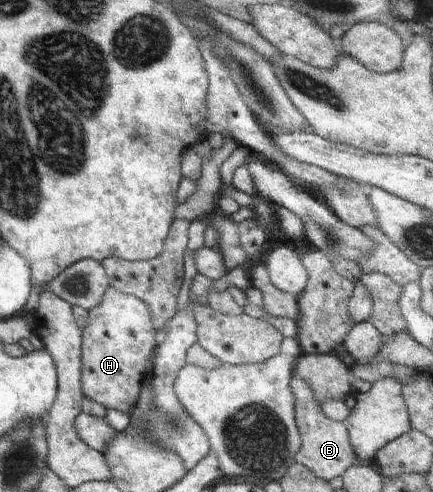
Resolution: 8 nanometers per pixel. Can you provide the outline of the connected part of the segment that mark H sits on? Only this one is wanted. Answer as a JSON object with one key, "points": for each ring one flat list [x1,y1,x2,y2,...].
{"points":[[111,286,105,290,101,303,89,311,87,326,82,329,81,389,84,397,127,413,139,399,147,361,155,344,155,323,149,307,135,295,121,293]]}

